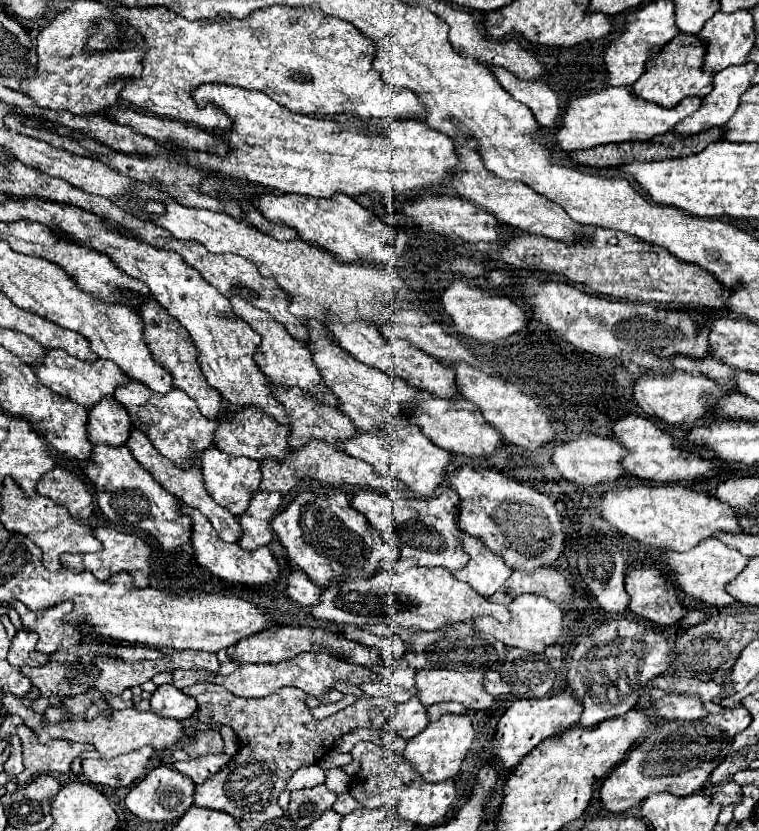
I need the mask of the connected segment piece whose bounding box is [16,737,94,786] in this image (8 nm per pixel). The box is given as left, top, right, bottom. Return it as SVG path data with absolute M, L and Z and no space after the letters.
M50 740L46 744L34 741L22 742L24 772L16 776L18 784L24 786L26 782L34 780L40 774L48 772L68 772L74 758L82 752L92 750L90 744L76 744L66 740Z

